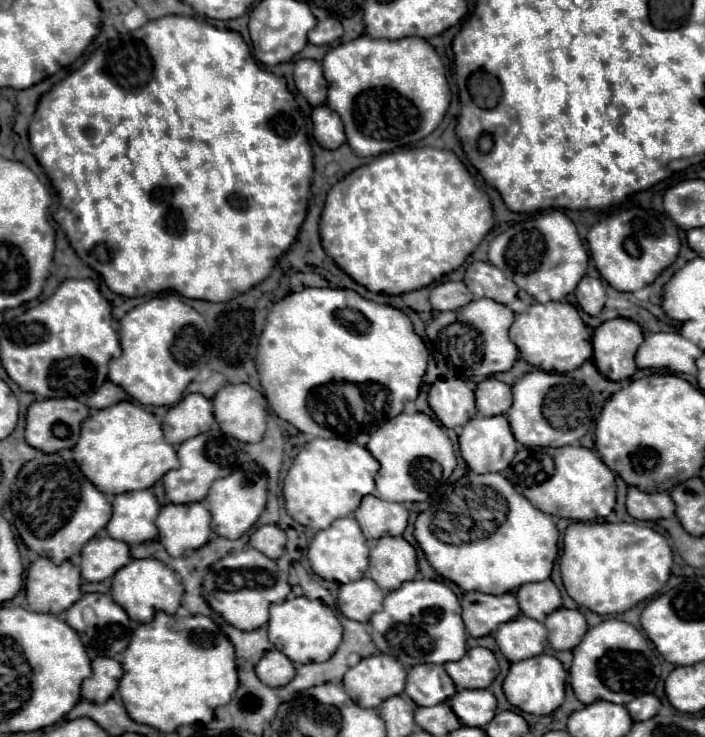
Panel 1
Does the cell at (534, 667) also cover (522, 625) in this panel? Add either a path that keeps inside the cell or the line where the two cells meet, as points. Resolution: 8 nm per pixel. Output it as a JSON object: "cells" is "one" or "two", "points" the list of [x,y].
{"cells":"two","points":[[511,663],[520,662],[524,659],[534,658],[536,655],[543,653]]}

